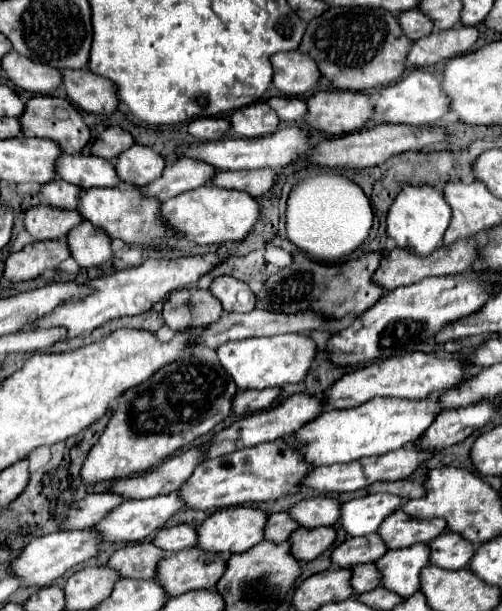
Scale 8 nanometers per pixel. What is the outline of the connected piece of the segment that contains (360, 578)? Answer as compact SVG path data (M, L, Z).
M364 563L364 565L356 565L352 569L352 587L356 595L368 593L372 589L376 589L382 581L382 575L378 573L378 567L374 563Z

